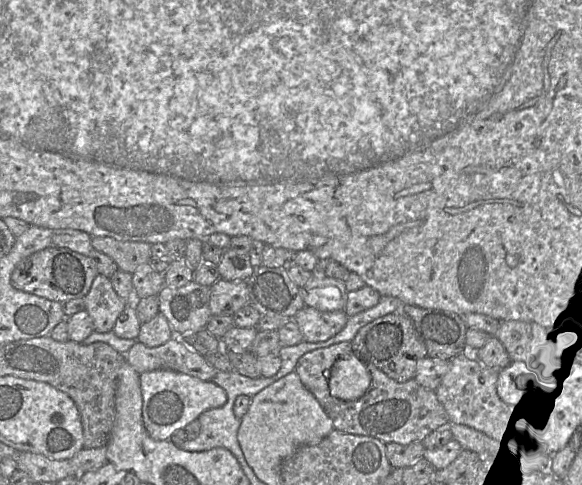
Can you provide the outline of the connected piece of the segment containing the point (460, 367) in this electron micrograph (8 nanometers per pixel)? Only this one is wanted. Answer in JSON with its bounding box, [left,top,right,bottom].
[435,345,512,443]

